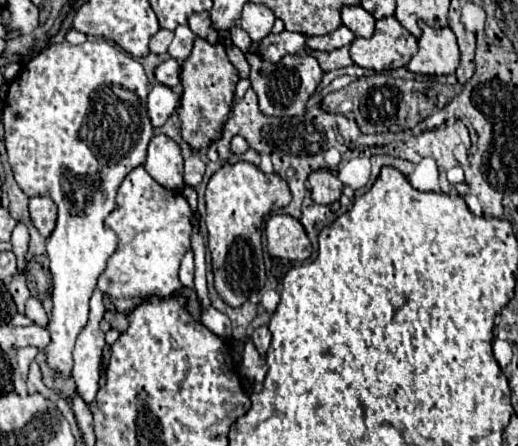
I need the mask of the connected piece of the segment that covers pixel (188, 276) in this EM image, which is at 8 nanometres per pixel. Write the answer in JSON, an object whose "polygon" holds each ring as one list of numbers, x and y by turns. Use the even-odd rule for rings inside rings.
{"polygon":[[189,250,181,260,181,272,179,272,181,284,185,288,193,288,193,252]]}

